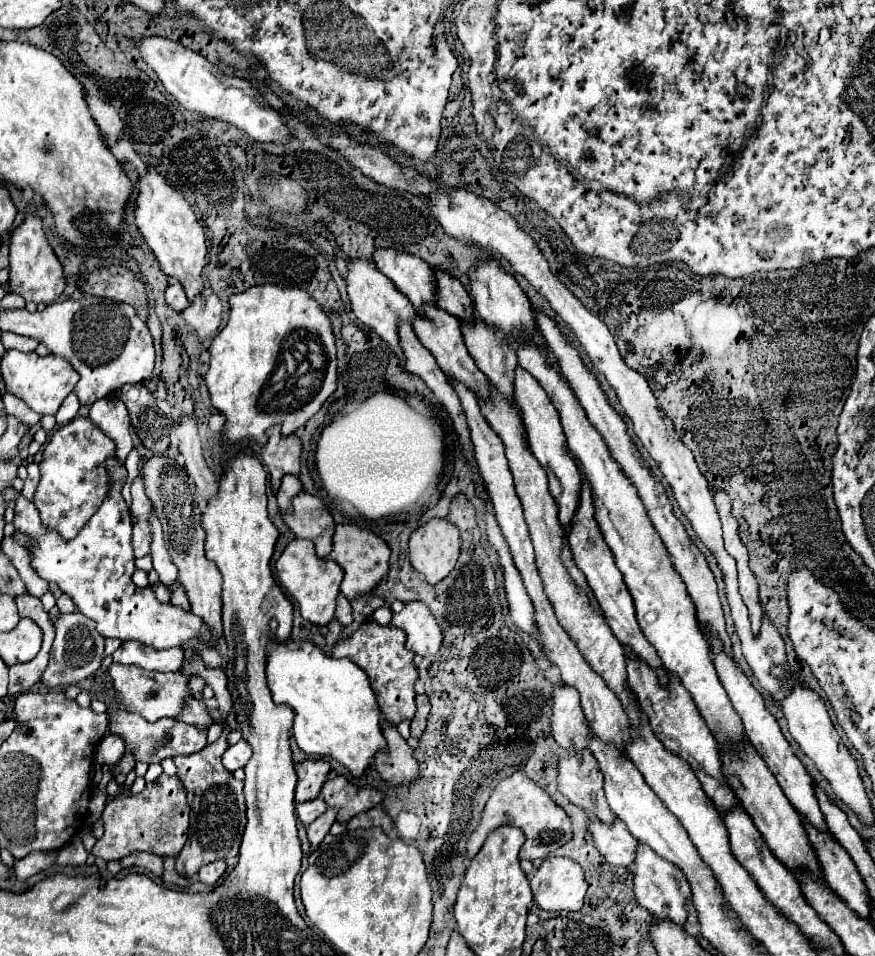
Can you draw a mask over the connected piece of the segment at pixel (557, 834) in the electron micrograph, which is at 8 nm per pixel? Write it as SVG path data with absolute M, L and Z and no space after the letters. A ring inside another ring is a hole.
M514 773L506 779L502 779L494 793L490 795L484 813L482 813L482 821L476 827L476 831L472 833L466 849L468 849L468 859L472 859L480 847L484 845L486 837L490 835L490 831L498 829L498 827L518 827L524 831L526 841L520 849L520 859L546 859L550 857L558 847L562 847L566 841L570 841L572 831L570 831L570 819L566 817L566 813L550 799L550 795L532 779L526 777L526 773Z

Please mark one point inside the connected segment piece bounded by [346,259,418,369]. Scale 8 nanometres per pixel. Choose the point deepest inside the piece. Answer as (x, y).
(377, 304)

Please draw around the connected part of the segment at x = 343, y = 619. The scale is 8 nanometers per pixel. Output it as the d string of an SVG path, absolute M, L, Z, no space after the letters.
M338 597L336 619L338 619L342 625L350 625L350 623L352 623L352 607L350 607L350 601L344 599L344 597Z

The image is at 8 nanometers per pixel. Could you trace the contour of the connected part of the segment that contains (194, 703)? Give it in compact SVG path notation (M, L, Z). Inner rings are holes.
M192 699L192 701L184 707L182 715L178 715L176 719L186 721L186 723L192 723L192 725L196 725L198 729L206 729L206 727L212 725L212 723L210 723L212 717L210 717L210 713L208 713L208 709L206 709L206 705L204 705L202 699Z

